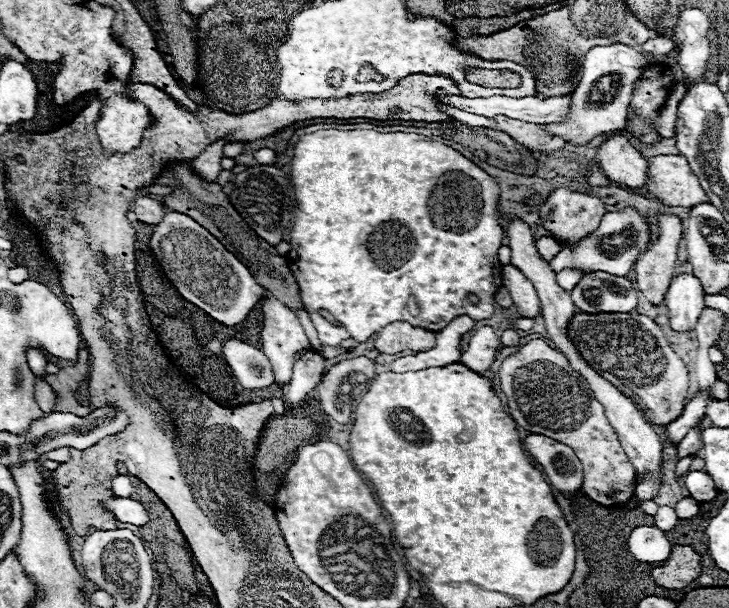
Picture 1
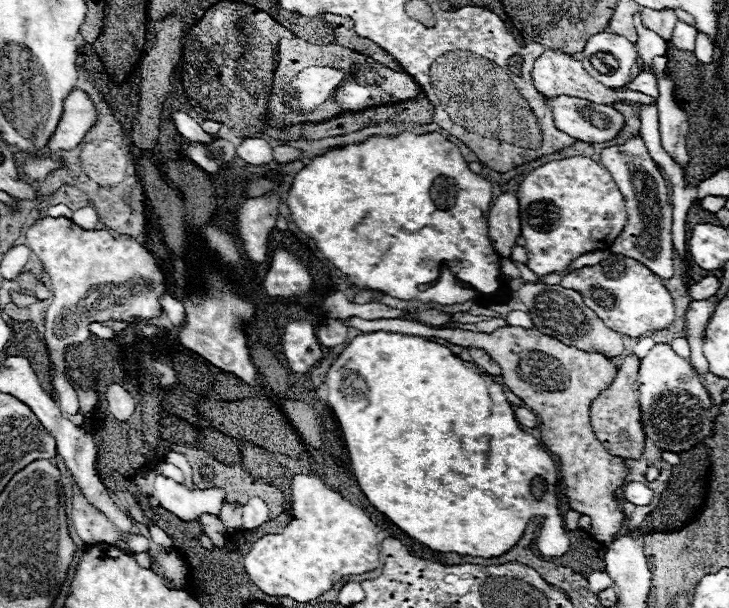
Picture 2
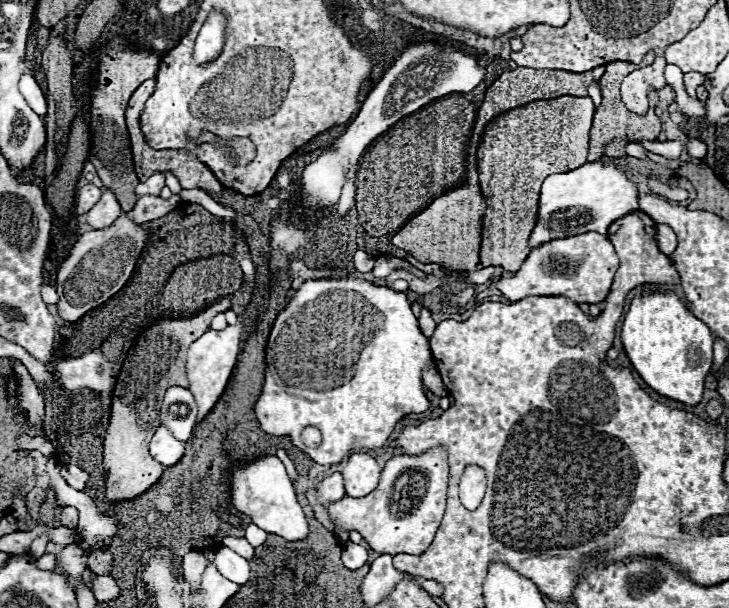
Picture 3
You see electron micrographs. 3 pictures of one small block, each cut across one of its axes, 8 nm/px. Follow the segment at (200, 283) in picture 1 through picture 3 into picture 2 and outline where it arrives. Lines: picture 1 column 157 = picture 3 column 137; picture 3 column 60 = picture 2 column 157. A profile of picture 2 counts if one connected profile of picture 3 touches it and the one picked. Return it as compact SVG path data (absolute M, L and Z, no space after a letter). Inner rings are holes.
M40 218L38 224L26 232L26 240L28 248L38 256L52 282L52 304L46 312L44 342L50 348L50 360L56 366L56 372L64 374L66 350L88 338L88 324L106 320L130 322L132 318L158 318L162 314L160 296L168 292L164 272L154 256L132 236L122 234L114 238L106 230L84 230L66 218Z

